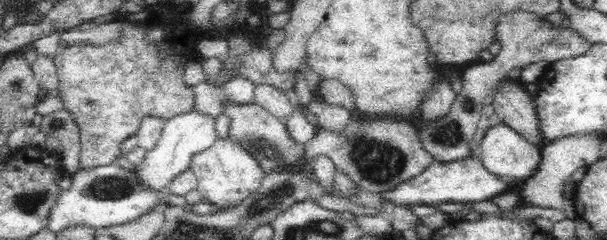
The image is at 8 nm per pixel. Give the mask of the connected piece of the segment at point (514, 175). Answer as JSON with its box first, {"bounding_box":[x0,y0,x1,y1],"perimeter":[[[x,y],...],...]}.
{"bounding_box":[480,121,543,182],"perimeter":[[[501,121],[488,129],[480,148],[488,170],[512,182],[523,182],[536,170],[543,158],[543,143],[528,141],[522,130]]]}

